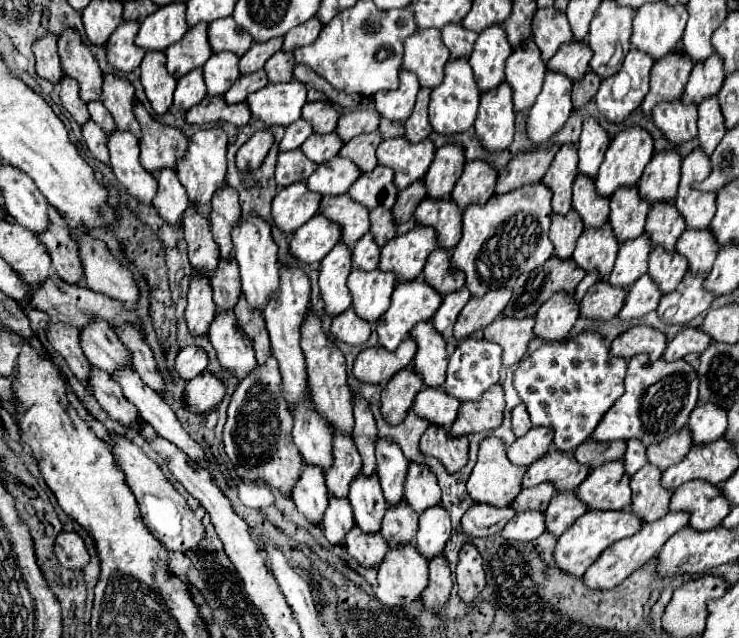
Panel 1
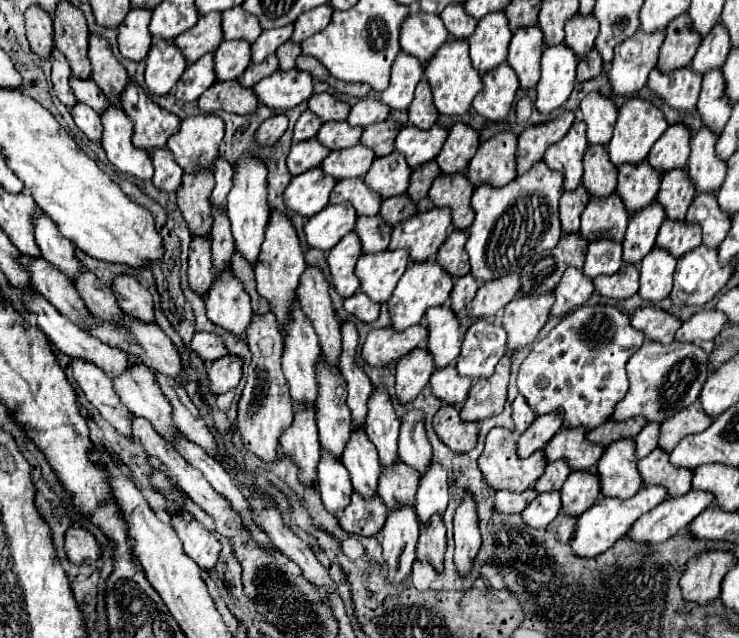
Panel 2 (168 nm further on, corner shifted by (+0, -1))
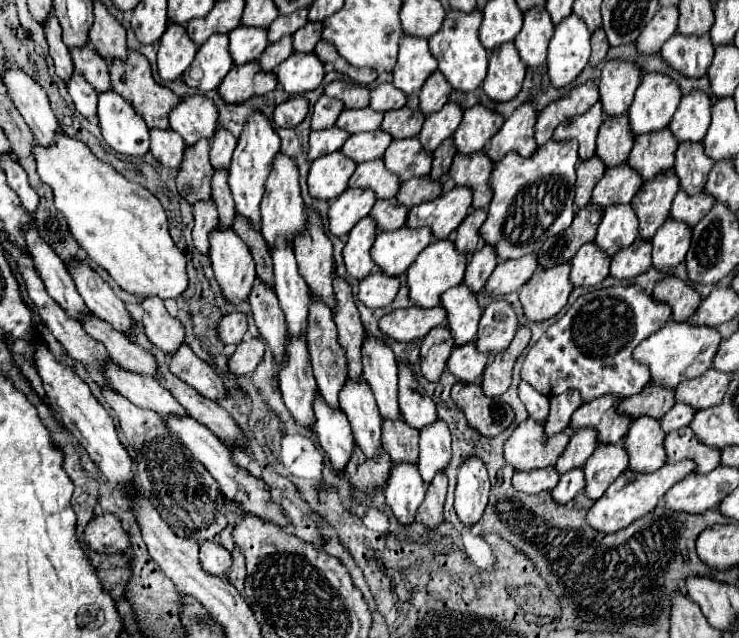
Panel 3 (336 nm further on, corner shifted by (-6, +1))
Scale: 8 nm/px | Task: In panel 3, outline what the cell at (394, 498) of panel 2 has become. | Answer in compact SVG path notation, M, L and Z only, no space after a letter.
M402 416L382 422L382 446L394 462L418 462L418 430L410 428Z

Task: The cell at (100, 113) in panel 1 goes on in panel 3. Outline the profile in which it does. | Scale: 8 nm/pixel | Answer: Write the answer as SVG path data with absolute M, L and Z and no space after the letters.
M84 44L82 48L70 48L70 56L74 62L74 70L82 72L84 78L98 90L106 92L110 90L110 74L108 74L108 64L94 52L92 44Z

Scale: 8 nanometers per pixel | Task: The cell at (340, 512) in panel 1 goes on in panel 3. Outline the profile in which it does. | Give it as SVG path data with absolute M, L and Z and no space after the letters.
M318 394L318 400L314 400L314 418L318 444L330 456L334 468L342 472L350 460L354 446L354 436L350 436L350 424L346 420L346 414L342 410L334 412L334 408L330 408L322 400L322 394Z

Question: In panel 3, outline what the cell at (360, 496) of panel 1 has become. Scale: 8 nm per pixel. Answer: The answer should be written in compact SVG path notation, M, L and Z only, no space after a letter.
M346 380L346 388L338 394L340 408L346 412L354 442L364 450L366 456L374 456L380 448L380 426L382 416L378 412L374 394L370 392L370 386L366 380Z

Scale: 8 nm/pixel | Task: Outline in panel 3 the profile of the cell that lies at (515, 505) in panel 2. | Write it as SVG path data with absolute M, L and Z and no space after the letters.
M534 468L534 472L516 472L514 474L514 488L526 494L536 494L542 490L552 490L558 484L556 468Z

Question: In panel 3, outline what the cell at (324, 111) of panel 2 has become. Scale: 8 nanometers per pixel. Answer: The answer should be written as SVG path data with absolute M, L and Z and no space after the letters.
M336 80L324 88L324 94L342 100L346 108L366 108L370 104L370 90L354 82Z

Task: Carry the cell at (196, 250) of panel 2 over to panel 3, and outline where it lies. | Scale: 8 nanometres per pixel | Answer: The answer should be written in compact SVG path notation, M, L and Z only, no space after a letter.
M204 200L192 206L194 208L194 246L198 252L206 254L210 244L208 244L208 234L218 226L218 212L214 208L214 200Z

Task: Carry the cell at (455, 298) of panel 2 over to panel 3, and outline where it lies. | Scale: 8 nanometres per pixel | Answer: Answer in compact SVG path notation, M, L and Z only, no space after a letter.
M486 244L480 252L474 252L474 256L468 262L464 284L468 284L474 292L480 292L480 288L486 284L488 276L498 264L498 256L494 256L494 248Z

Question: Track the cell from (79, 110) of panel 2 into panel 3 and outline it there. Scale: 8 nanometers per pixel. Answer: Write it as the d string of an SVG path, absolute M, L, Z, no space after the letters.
M74 72L70 76L70 80L66 82L68 94L72 96L76 110L86 116L90 122L96 120L96 100L98 100L98 92L90 86L90 82L86 82L86 78L78 72Z

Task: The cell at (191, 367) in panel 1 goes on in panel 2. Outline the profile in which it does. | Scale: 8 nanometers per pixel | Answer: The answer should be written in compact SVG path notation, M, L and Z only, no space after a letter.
M198 332L194 334L192 342L190 342L190 350L196 352L204 362L214 362L220 356L226 356L226 348L220 336L216 334L208 334L208 332Z

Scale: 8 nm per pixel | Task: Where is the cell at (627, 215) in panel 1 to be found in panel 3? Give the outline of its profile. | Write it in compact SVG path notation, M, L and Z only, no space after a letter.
M670 128L650 132L650 136L638 136L628 156L628 164L640 172L642 180L650 180L674 166L676 148L678 140L670 136Z

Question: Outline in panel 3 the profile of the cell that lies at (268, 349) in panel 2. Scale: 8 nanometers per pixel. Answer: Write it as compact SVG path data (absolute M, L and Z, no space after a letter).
M254 280L254 292L250 292L248 298L252 306L254 322L260 330L260 336L266 340L266 344L272 348L278 366L284 364L284 350L286 350L286 320L284 312L278 304L278 298L274 294L274 288L266 288L262 280Z

